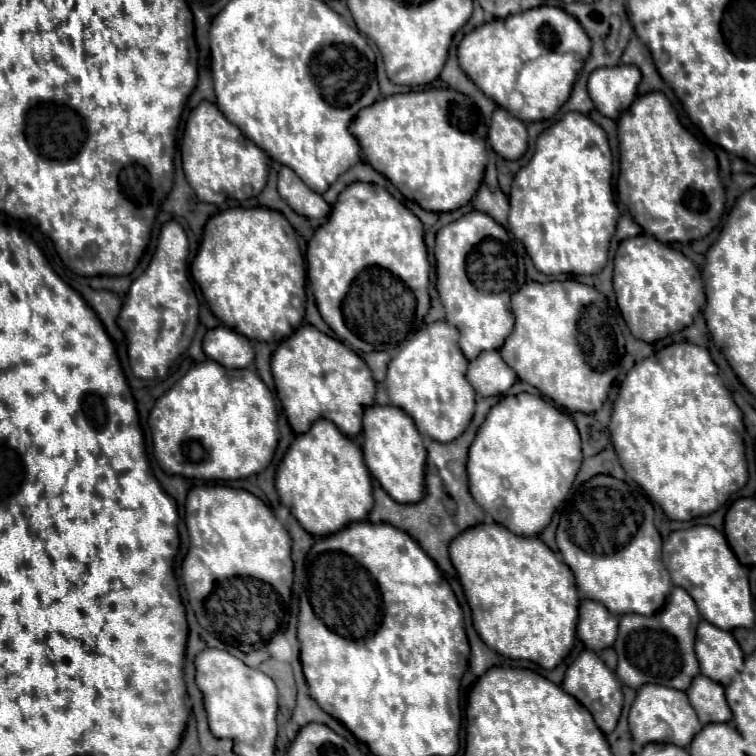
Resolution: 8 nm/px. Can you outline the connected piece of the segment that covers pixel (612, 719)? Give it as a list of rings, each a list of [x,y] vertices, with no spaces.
[[[582,651],[578,659],[568,667],[562,681],[562,689],[568,691],[572,697],[576,697],[580,703],[584,703],[588,711],[592,711],[592,717],[596,725],[602,729],[602,733],[608,735],[614,731],[620,711],[622,711],[622,687],[614,671],[610,671],[592,651]]]

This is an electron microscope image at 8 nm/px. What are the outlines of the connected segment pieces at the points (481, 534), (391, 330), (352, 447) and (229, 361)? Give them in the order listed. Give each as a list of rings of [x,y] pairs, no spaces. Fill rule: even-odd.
[[[482,523],[482,525],[468,527],[468,529],[462,531],[458,537],[452,539],[452,543],[450,543],[450,559],[452,559],[454,569],[458,571],[460,583],[462,583],[462,587],[464,587],[464,595],[466,595],[468,607],[470,607],[470,611],[472,611],[474,629],[478,631],[480,639],[482,639],[490,649],[494,649],[496,653],[500,653],[500,655],[504,655],[504,657],[510,657],[510,659],[526,659],[526,661],[538,663],[538,665],[544,667],[544,669],[554,669],[554,667],[570,653],[570,649],[574,647],[574,639],[576,639],[578,591],[576,591],[576,583],[574,583],[572,571],[554,555],[554,551],[552,551],[544,541],[540,541],[538,537],[520,537],[520,535],[514,535],[514,533],[508,531],[504,525],[498,525],[498,523]]]
[[[370,183],[348,185],[338,195],[328,221],[320,225],[308,241],[306,259],[308,281],[322,319],[342,341],[348,341],[354,349],[396,349],[410,337],[410,333],[422,327],[422,319],[430,307],[430,263],[426,257],[422,223],[384,187],[374,187]]]
[[[328,419],[314,421],[310,431],[292,441],[276,469],[276,491],[298,523],[316,537],[336,533],[348,523],[364,521],[374,503],[362,449]]]
[[[222,325],[206,331],[202,349],[210,359],[218,361],[224,367],[248,367],[254,361],[250,339]]]

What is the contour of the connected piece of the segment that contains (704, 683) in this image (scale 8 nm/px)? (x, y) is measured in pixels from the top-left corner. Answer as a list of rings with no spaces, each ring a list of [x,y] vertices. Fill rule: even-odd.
[[[696,675],[686,693],[702,725],[728,723],[732,719],[732,711],[724,699],[724,687],[706,675]]]

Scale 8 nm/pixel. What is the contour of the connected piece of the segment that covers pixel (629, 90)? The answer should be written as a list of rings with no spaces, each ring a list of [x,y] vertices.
[[[634,65],[602,67],[592,71],[588,79],[588,95],[602,115],[618,119],[632,105],[638,83],[640,71]]]

